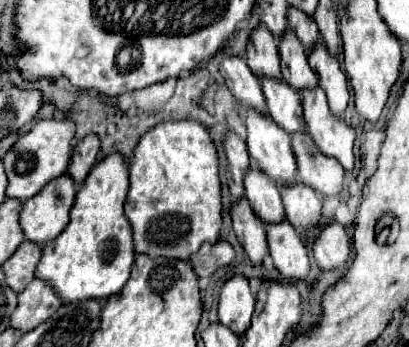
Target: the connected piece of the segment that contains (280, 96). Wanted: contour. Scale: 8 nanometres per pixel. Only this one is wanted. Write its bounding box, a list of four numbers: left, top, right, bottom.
[261,78,307,134]

